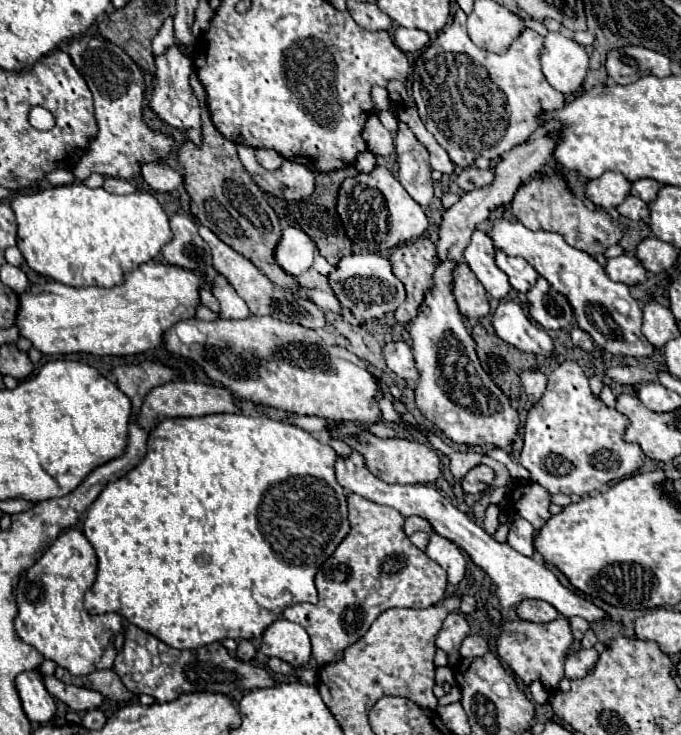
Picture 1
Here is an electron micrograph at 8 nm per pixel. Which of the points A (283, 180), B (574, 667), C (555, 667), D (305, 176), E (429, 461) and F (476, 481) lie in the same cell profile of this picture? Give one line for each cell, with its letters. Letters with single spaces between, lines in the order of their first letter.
A D
B
C
E
F

